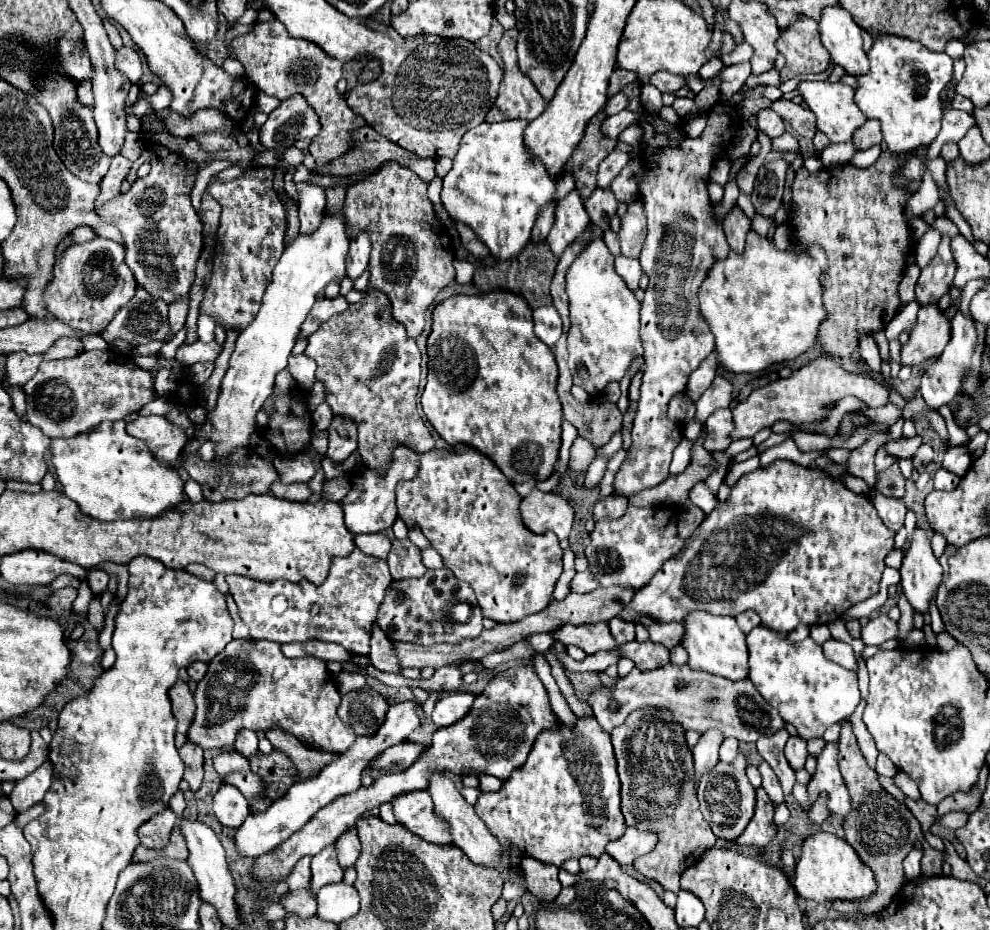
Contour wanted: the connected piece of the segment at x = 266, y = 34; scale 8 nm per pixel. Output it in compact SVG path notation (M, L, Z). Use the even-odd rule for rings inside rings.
M254 27L248 35L234 39L238 61L246 67L248 77L258 89L276 99L286 99L292 93L302 93L306 101L316 109L322 129L320 135L312 139L310 153L316 159L316 173L322 173L322 165L340 157L348 147L350 129L362 127L366 121L348 109L346 99L338 95L336 83L342 77L340 61L328 57L324 49L306 39L294 39L288 35L286 27Z

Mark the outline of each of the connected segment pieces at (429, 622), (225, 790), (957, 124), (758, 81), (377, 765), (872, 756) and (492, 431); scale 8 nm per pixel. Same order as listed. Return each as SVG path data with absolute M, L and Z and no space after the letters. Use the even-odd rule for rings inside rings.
M428 569L424 577L410 579L410 581L392 581L390 589L386 589L386 597L382 605L378 607L378 621L380 629L396 641L410 641L418 645L436 645L436 643L458 643L466 641L470 637L478 637L482 633L482 615L478 609L478 601L474 597L474 591L464 581L458 581L458 577L452 577L450 569ZM458 601L468 601L474 605L474 613L470 615L468 623L460 625L454 623L450 617L450 609Z
M224 783L214 795L214 815L222 825L238 829L248 817L248 813L250 813L248 801L234 785Z
M948 109L946 115L942 117L942 131L938 133L936 141L930 145L930 151L928 151L928 157L926 159L934 159L938 157L940 153L940 147L944 143L959 142L966 133L968 129L974 125L974 117L966 111L956 111L956 109Z
M770 69L770 71L766 71L764 75L752 75L742 89L746 89L746 87L756 87L756 85L780 85L780 83L782 83L782 81L780 81L780 73L778 73L776 69Z
M404 741L404 743L398 743L398 745L392 745L390 749L384 749L384 753L380 753L378 757L374 757L368 767L372 769L388 769L388 767L410 767L422 753L424 745L420 743L410 743L410 741Z
M862 699L862 701L860 701L860 705L856 707L856 713L850 717L850 721L852 721L852 725L854 725L854 733L856 733L858 745L860 745L862 753L864 753L864 757L866 757L866 761L868 761L868 765L870 765L870 767L874 767L876 757L878 757L878 749L876 749L876 745L874 745L874 739L872 739L870 731L864 727L864 721L862 721L864 705L866 705L866 701Z
M494 289L484 295L454 295L444 299L432 311L428 357L428 383L422 393L422 409L448 445L472 445L516 483L544 481L554 473L562 423L562 407L556 395L558 367L552 349L536 337L532 309L522 297Z

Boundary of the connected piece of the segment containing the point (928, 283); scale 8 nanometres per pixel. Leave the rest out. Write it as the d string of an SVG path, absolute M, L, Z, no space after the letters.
M944 235L938 255L932 259L932 263L928 267L922 269L922 275L916 285L916 299L922 305L936 303L942 295L946 295L950 291L954 273L956 273L956 261L950 251L950 237Z

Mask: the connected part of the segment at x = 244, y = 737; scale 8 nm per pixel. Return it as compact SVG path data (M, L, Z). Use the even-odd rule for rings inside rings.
M240 731L234 743L234 749L242 753L246 759L250 759L254 753L258 753L258 737L254 731Z

